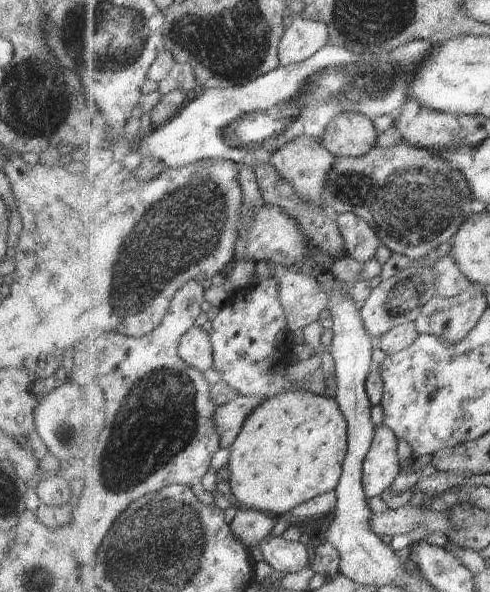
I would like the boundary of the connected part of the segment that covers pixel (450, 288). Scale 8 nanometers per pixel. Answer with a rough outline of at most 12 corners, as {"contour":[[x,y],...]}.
{"contour":[[451,253],[437,260],[438,296],[453,298],[471,287]]}

